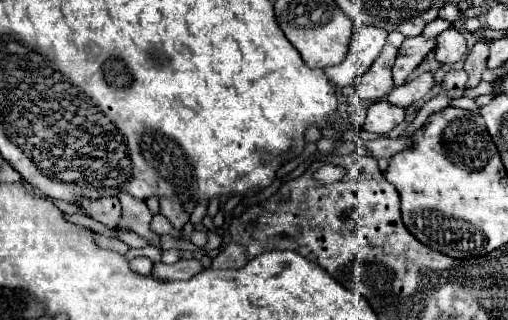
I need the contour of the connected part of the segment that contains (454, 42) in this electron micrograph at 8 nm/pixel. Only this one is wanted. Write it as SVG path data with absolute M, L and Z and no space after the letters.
M455 27L445 29L439 37L437 37L437 47L435 47L435 57L439 63L457 63L459 59L463 59L463 55L467 53L467 43L463 33L459 33Z

